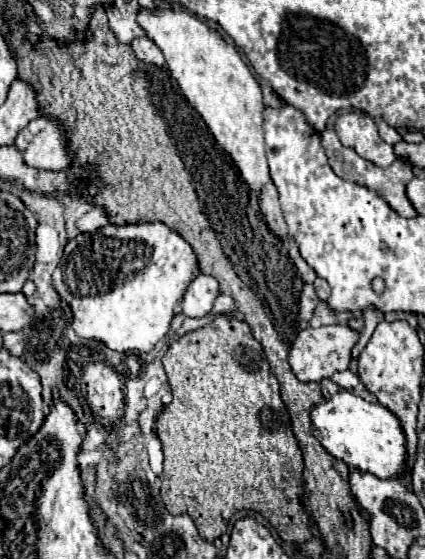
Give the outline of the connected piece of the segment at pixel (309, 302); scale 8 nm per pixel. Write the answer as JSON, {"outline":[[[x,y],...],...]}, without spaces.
{"outline":[[[305,284],[303,286],[303,292],[301,292],[301,300],[299,300],[299,316],[307,322],[315,310],[315,306],[319,304],[319,298],[317,298],[317,292],[313,288],[313,284]]]}

